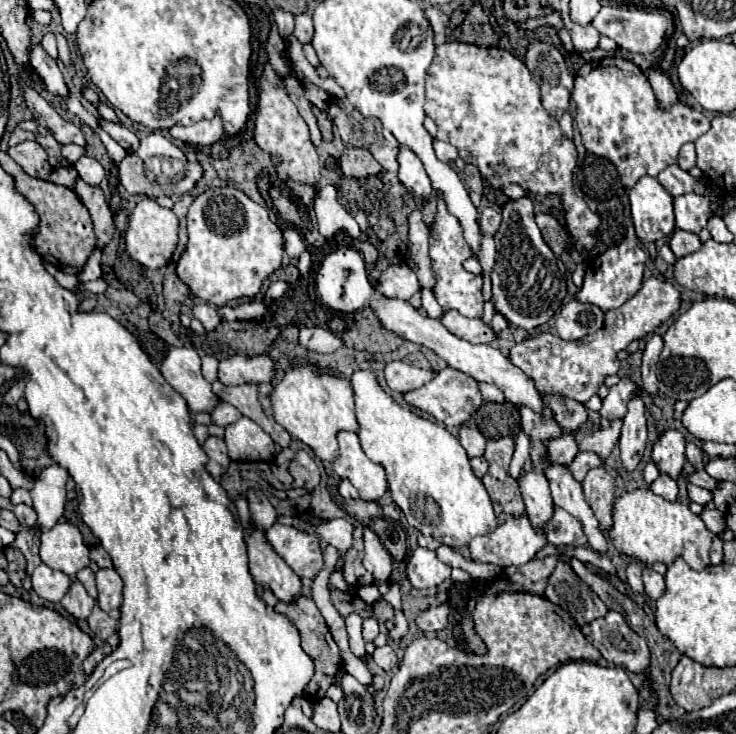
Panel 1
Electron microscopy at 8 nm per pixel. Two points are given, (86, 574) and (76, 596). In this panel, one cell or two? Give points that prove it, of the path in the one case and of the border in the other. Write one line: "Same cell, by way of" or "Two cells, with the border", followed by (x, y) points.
Two cells, with the border (75, 577), (78, 580), (80, 580), (82, 586), (84, 586), (84, 588), (86, 589), (86, 592), (88, 592), (88, 594), (93, 599), (96, 600)

